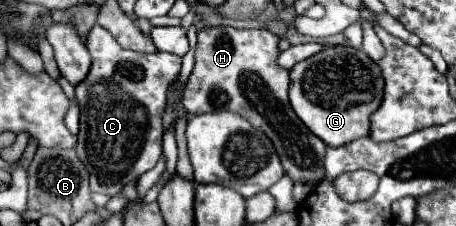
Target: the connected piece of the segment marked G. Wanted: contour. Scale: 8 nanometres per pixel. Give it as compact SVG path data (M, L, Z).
M350 44L330 46L290 70L290 104L296 116L328 146L368 136L370 114L382 102L384 80L378 64Z

